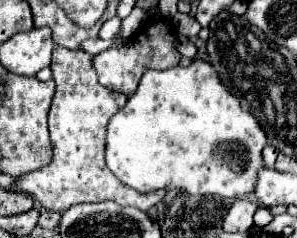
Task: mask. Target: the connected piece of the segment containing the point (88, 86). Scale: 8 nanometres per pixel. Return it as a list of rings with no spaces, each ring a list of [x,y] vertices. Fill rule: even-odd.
[[[61,46],[53,50],[51,70],[53,80],[57,82],[57,92],[49,108],[53,162],[43,170],[19,176],[19,190],[31,194],[47,210],[67,210],[73,204],[81,202],[113,200],[121,206],[135,206],[145,212],[151,206],[155,206],[165,196],[165,192],[157,190],[151,194],[141,194],[133,188],[127,188],[121,180],[111,176],[111,170],[105,164],[107,122],[127,102],[127,96],[103,88],[97,80],[91,60],[93,56],[83,50],[67,50]]]

